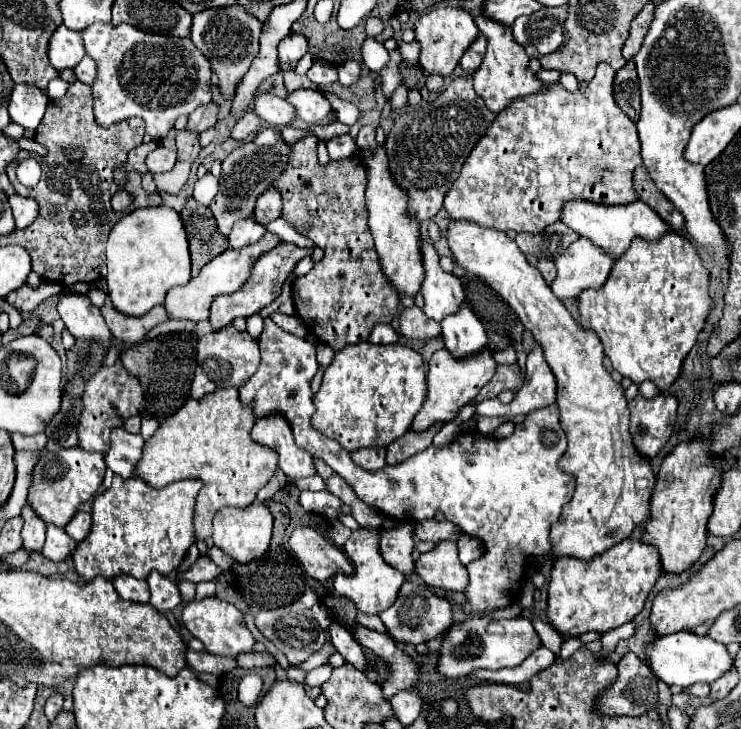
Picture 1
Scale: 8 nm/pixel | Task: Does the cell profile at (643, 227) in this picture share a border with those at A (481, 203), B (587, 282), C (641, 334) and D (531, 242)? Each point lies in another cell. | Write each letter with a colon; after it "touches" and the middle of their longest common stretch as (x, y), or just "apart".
A: touches (595, 203)
B: touches (598, 247)
C: touches (644, 242)
D: touches (571, 228)

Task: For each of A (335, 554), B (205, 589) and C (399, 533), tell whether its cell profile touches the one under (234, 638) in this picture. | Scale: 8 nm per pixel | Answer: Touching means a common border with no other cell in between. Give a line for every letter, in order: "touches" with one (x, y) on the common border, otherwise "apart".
A: apart
B: touches (205, 597)
C: apart

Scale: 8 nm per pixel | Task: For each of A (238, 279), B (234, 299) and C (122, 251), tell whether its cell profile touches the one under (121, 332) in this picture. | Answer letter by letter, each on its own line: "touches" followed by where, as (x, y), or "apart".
A: touches (166, 311)
B: apart
C: touches (131, 315)

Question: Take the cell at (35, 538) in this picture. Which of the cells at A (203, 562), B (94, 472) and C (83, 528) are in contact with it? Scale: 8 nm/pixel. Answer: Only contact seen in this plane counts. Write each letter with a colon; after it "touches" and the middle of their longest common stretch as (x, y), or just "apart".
A: apart
B: touches (37, 513)
C: apart

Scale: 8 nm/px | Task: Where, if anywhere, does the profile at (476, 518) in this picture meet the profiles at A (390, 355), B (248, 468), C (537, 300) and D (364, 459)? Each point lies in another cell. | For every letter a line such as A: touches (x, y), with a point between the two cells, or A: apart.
A: touches (323, 434)
B: touches (243, 404)
C: touches (561, 471)
D: touches (362, 467)

